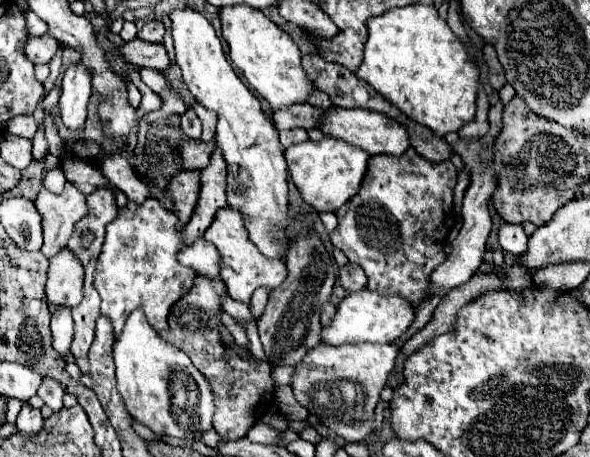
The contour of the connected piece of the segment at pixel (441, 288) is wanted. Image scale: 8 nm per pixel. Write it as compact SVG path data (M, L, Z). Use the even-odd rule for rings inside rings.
M458 140L456 152L462 156L464 164L472 170L472 184L466 190L464 206L462 206L464 226L462 226L460 234L456 236L456 240L452 242L452 252L448 254L446 262L442 262L440 266L434 268L426 298L430 298L432 294L446 294L448 290L468 282L476 274L478 266L482 264L482 256L486 252L486 238L488 238L490 228L492 228L492 220L490 220L490 214L488 214L488 200L492 196L492 190L496 190L496 180L492 176L492 148L484 150L480 146L480 142L464 144L462 140Z

